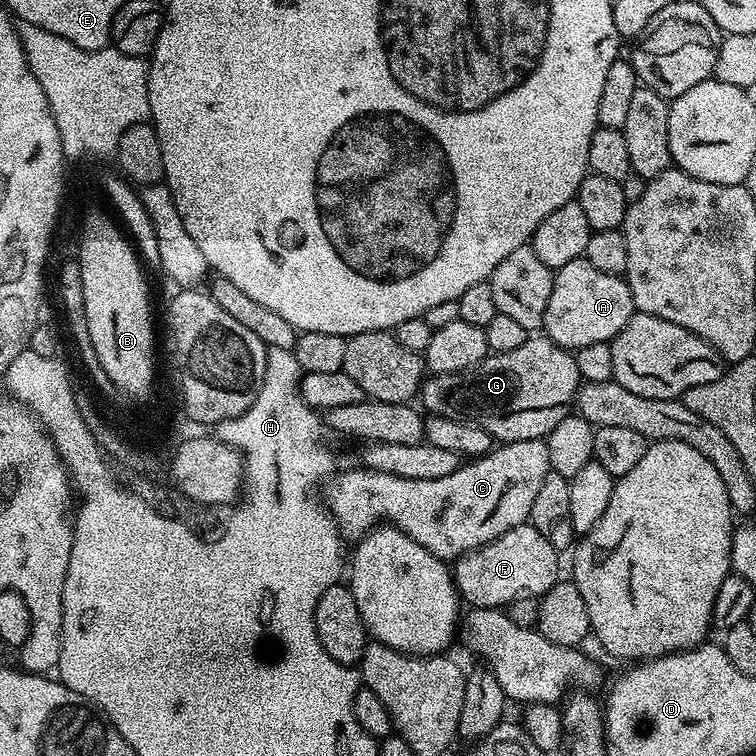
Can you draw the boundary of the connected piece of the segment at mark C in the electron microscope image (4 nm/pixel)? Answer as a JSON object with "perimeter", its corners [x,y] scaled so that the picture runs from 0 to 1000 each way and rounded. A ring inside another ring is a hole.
{"perimeter":[[[687,582],[679,587],[671,585],[663,586],[660,590],[652,591],[644,603],[620,607],[618,611],[610,612],[606,622],[601,622],[601,627],[590,627],[590,632],[569,632],[567,635],[554,635],[553,632],[529,632],[521,627],[505,627],[496,624],[480,616],[470,616],[462,624],[440,628],[433,636],[431,644],[426,651],[426,660],[439,684],[444,687],[444,694],[450,697],[451,705],[456,710],[467,709],[475,712],[491,704],[493,698],[503,694],[521,696],[526,701],[532,701],[542,712],[548,712],[548,717],[553,717],[553,722],[558,722],[563,728],[569,728],[569,733],[574,733],[581,741],[589,743],[602,743],[610,735],[618,735],[622,730],[628,730],[638,721],[646,720],[651,714],[657,714],[664,706],[669,706],[669,701],[680,701],[680,696],[694,692],[701,680],[701,669],[706,669],[706,657],[712,653],[712,648],[717,643],[717,632],[722,632],[722,627],[728,623],[728,601],[725,599],[725,589],[720,582]]]}

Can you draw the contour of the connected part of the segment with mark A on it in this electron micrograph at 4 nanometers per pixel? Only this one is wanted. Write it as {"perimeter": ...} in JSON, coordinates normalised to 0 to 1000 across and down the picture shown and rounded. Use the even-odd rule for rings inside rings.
{"perimeter":[[[769,341],[734,356],[717,439],[734,455],[753,463],[786,458],[786,452],[803,455],[841,414],[841,401],[833,389],[829,369],[802,362],[775,341]]]}

